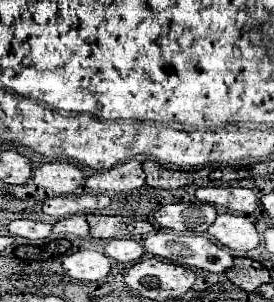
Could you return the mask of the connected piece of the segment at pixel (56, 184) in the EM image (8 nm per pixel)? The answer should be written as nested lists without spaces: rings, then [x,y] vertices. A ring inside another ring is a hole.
[[[66,160],[40,164],[34,170],[34,182],[40,188],[48,188],[54,194],[74,194],[78,188],[84,186],[84,172],[74,164]]]

